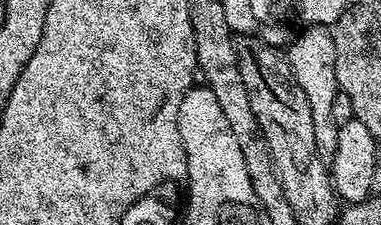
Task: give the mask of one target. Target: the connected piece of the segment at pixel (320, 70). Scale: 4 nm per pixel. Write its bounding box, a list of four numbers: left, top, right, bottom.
[284,26,339,160]

